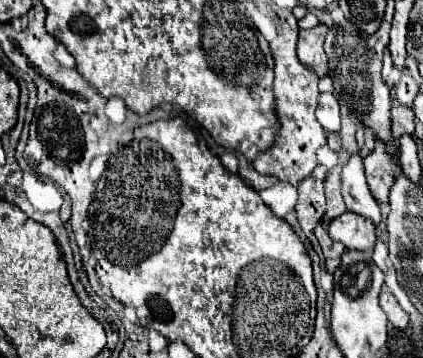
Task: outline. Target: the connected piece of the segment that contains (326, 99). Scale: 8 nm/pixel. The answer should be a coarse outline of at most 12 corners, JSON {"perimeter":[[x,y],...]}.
{"perimeter":[[320,94],[316,118],[324,130],[340,128],[340,106]]}

